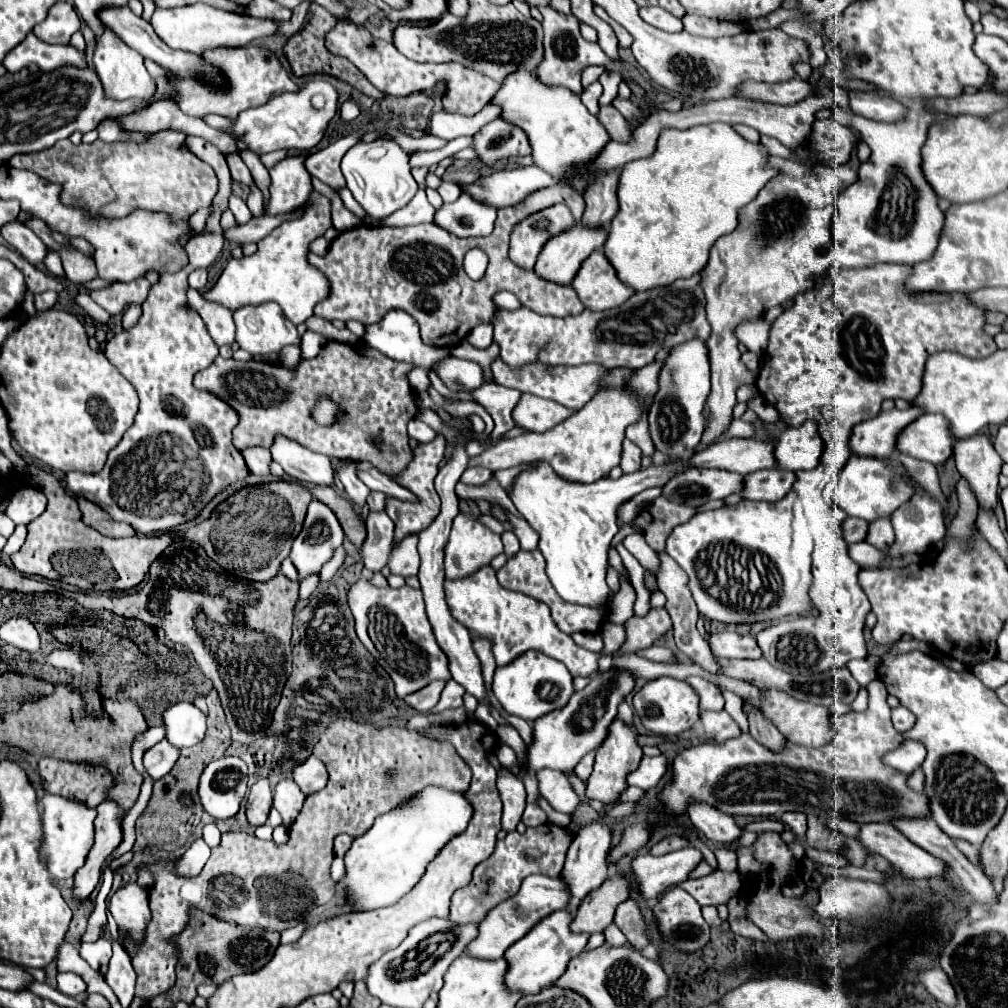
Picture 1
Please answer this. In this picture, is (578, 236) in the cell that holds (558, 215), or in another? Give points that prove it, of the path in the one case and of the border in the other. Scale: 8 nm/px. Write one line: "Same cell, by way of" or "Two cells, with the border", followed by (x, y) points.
Two cells, with the border (533, 271), (538, 256), (546, 242), (550, 238), (554, 238), (554, 236), (558, 236), (558, 234), (577, 226), (577, 223)

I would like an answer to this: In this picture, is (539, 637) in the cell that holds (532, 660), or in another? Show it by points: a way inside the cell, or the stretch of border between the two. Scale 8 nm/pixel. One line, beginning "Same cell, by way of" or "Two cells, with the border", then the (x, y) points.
Two cells, with the border (505, 665), (515, 660), (520, 654), (533, 649), (539, 650), (542, 654), (546, 654), (546, 656), (561, 662)

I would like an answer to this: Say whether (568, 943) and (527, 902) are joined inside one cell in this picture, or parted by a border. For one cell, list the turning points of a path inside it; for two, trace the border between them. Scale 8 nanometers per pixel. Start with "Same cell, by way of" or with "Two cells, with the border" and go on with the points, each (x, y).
Two cells, with the border (523, 937), (523, 935), (527, 934), (527, 931), (531, 930), (531, 927), (536, 926), (547, 915), (553, 914), (556, 910), (566, 909)

